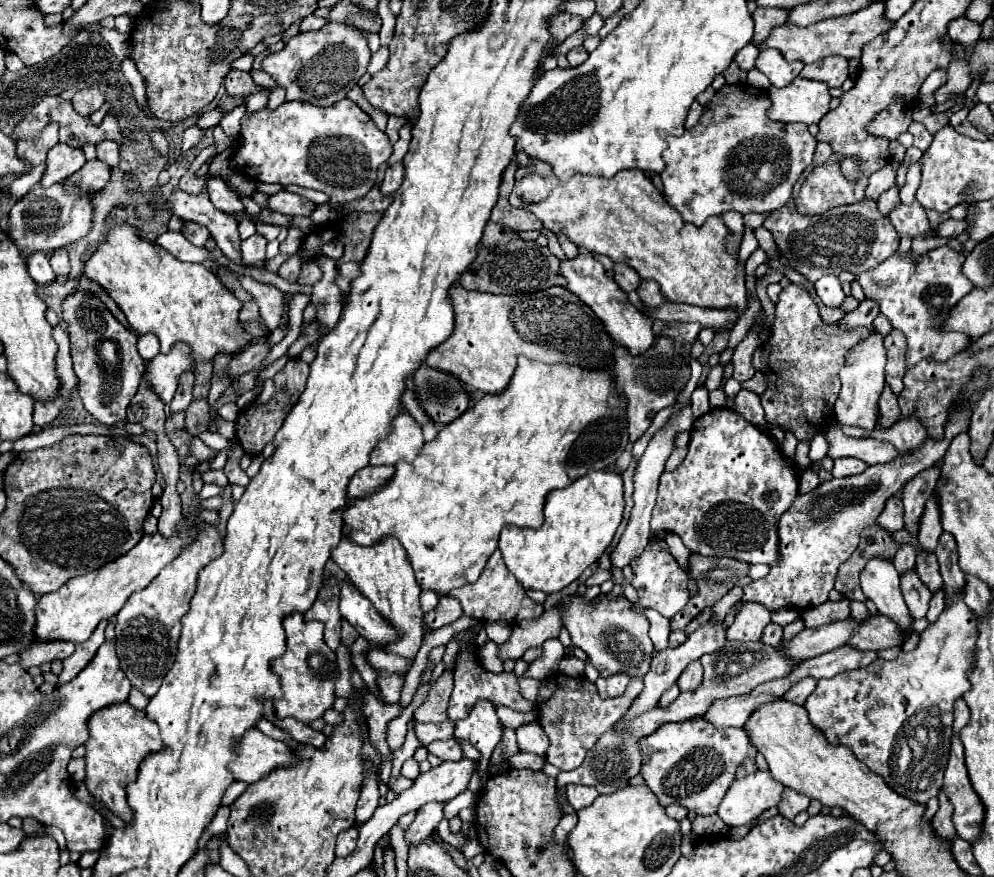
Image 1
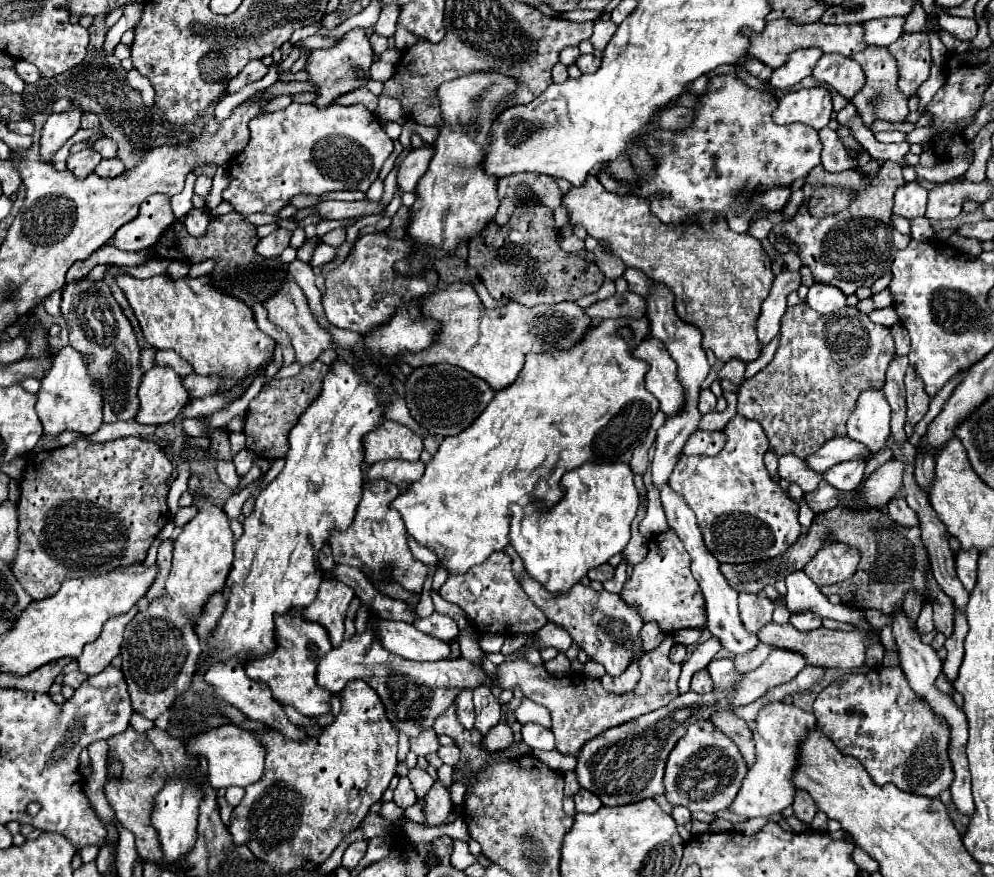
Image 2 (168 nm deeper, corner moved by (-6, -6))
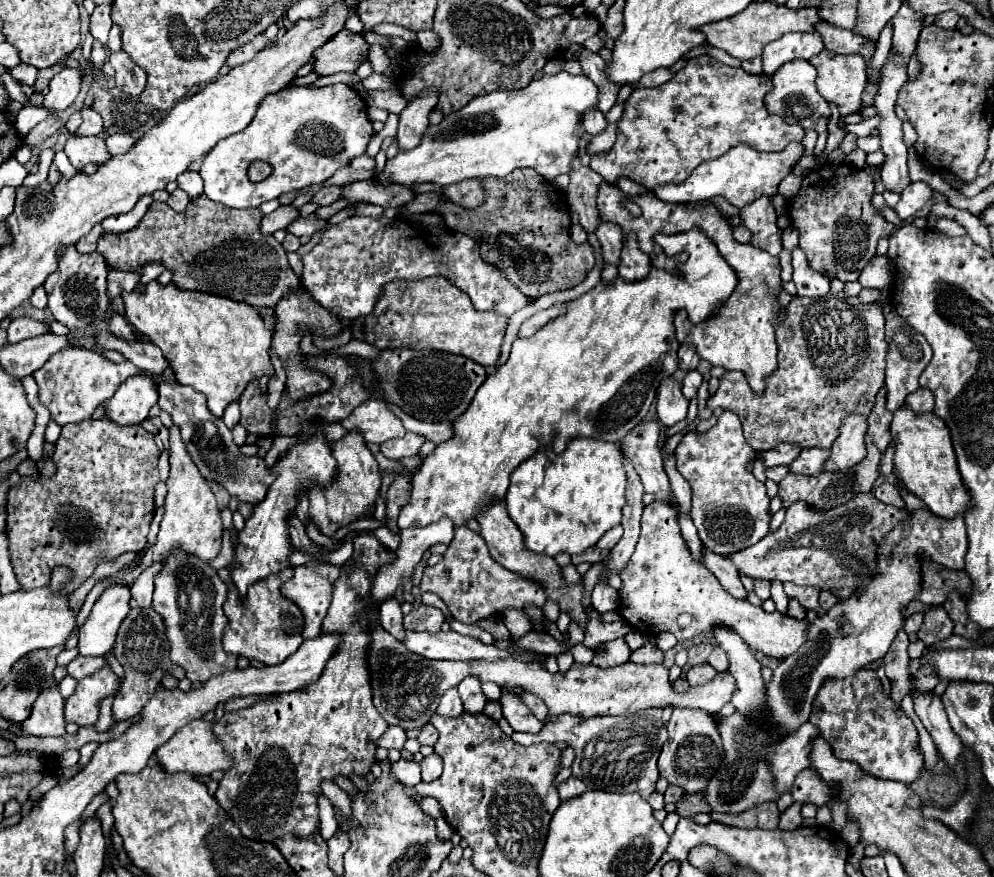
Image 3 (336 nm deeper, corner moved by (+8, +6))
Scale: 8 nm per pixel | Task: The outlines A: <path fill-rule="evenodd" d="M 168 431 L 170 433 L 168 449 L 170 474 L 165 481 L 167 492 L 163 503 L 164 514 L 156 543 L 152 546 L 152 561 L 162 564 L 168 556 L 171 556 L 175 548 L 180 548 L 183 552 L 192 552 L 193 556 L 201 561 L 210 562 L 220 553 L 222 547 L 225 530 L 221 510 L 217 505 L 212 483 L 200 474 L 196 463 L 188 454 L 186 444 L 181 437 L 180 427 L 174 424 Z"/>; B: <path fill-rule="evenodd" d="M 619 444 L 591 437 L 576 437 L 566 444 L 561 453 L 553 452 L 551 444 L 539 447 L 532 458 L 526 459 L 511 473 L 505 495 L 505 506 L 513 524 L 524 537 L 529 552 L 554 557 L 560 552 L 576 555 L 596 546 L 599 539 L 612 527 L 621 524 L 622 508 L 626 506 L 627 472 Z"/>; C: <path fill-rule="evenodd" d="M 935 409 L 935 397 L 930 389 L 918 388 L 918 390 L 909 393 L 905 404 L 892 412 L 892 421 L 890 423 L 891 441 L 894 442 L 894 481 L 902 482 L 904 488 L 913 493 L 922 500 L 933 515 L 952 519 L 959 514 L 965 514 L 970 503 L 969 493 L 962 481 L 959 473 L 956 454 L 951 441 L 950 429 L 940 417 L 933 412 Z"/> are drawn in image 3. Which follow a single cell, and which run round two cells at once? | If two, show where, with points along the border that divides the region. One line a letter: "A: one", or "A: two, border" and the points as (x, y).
A: one
B: one
C: two, border (905, 404), (909, 405), (916, 412), (932, 412)

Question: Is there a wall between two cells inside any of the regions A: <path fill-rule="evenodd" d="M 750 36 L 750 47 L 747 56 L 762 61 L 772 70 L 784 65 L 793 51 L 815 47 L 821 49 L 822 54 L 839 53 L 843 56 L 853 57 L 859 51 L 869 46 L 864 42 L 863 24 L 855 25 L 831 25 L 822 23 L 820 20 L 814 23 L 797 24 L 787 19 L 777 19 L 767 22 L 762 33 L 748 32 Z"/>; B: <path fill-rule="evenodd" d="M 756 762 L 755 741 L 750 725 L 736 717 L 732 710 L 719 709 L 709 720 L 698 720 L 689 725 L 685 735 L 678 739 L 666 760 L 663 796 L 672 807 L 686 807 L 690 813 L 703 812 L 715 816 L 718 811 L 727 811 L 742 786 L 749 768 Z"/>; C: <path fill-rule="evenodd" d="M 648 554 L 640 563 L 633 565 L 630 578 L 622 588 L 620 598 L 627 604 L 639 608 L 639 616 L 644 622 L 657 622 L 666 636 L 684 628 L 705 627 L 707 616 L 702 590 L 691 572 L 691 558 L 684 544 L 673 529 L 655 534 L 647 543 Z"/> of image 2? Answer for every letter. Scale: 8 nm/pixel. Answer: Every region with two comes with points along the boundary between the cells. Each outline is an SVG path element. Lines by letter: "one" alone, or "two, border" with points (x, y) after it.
A: one
B: two, border (709, 720), (733, 742), (748, 768)
C: one

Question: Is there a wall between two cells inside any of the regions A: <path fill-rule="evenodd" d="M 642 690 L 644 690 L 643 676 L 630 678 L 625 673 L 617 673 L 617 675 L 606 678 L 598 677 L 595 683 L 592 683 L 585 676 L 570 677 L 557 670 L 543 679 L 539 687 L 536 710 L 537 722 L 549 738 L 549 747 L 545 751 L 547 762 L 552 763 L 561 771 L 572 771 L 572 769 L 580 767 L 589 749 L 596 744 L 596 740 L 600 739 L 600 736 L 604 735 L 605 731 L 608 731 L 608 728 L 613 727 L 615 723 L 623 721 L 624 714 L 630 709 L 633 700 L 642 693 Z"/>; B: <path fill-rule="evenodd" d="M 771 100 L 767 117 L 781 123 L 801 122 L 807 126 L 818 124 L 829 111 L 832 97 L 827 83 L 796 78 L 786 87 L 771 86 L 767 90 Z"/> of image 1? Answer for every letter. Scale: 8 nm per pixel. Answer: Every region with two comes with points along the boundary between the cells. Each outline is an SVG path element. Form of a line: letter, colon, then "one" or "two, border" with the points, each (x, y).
A: two, border (631, 678), (621, 694), (607, 698), (603, 698), (597, 692), (595, 683)
B: one

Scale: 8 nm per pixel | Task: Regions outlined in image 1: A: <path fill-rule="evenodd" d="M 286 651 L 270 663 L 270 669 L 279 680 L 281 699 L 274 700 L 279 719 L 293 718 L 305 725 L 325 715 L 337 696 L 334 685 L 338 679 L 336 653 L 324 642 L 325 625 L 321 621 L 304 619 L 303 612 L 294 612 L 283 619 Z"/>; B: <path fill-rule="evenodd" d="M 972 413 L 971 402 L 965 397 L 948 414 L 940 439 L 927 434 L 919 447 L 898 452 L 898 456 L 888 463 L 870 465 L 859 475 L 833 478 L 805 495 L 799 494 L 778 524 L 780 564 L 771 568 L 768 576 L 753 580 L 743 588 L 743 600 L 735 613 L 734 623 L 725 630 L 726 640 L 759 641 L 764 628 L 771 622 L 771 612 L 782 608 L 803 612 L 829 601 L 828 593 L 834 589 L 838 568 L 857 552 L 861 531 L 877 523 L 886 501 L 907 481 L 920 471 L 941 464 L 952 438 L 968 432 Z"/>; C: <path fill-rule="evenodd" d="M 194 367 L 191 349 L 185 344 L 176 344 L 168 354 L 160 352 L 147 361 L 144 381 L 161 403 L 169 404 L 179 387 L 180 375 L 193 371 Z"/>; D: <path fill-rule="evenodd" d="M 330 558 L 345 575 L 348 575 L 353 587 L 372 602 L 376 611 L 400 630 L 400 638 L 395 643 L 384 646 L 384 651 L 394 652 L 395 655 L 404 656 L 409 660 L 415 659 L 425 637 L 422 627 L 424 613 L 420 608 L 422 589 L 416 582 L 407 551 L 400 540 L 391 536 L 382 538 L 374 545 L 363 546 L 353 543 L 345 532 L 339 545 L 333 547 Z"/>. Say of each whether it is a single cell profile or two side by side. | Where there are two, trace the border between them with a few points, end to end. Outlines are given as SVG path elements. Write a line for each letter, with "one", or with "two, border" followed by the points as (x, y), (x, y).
A: one
B: two, border (743, 600), (756, 600), (771, 611)
C: one
D: one

